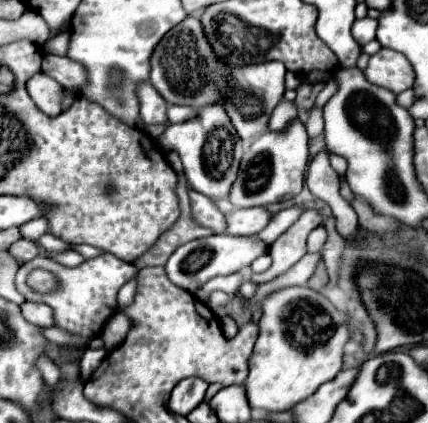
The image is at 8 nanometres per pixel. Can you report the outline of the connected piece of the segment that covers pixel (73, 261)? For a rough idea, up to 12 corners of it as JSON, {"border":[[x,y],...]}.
{"border":[[77,251],[59,253],[53,259],[67,265],[77,267],[85,261]]}

